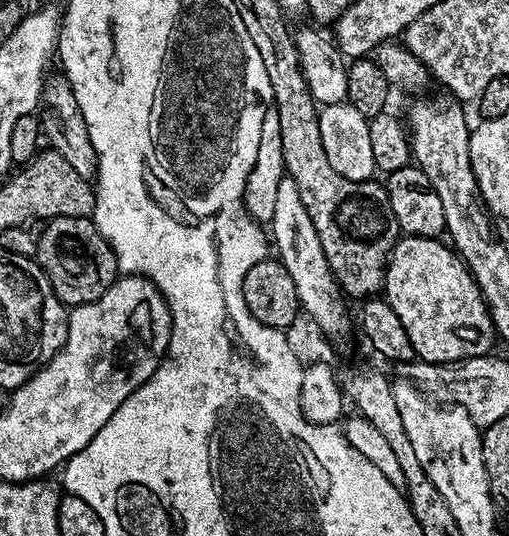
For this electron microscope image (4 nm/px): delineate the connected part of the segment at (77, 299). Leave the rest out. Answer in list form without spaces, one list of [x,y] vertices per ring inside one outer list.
[[[63,216],[50,218],[40,231],[41,239],[35,261],[49,278],[53,287],[53,297],[66,307],[82,306],[91,300],[99,300],[103,292],[119,277],[115,252],[107,244],[107,240],[97,231],[92,217],[76,218]]]

